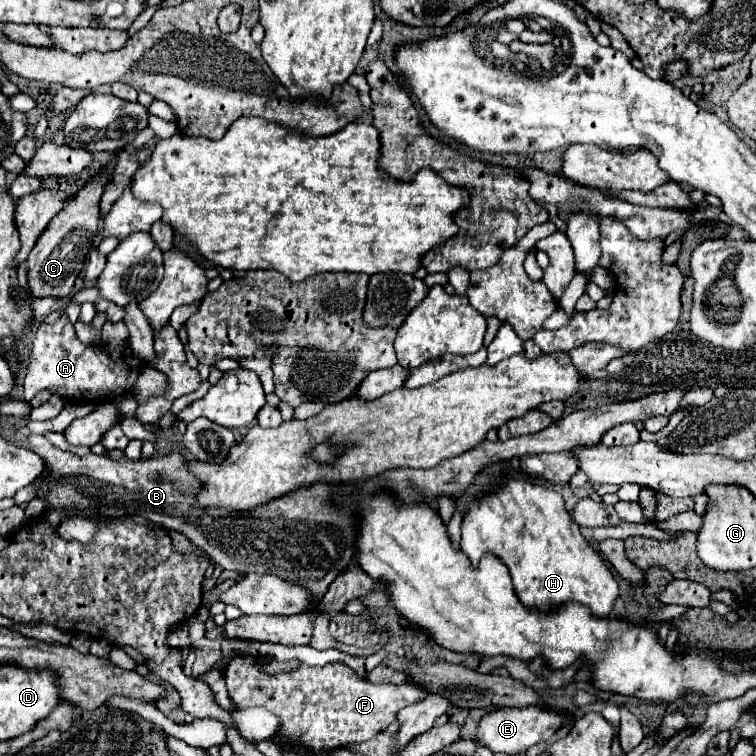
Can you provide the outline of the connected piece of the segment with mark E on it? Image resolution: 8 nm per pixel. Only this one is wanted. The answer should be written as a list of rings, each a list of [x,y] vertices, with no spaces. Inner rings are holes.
[[[525,707],[525,709],[493,709],[481,717],[477,723],[477,743],[489,747],[493,753],[507,753],[507,755],[523,755],[527,747],[547,741],[559,727],[563,719],[557,713],[543,711],[539,707]]]

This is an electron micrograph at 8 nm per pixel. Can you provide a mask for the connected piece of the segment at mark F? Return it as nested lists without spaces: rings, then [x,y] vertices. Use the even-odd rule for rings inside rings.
[[[235,655],[229,661],[229,665],[225,669],[229,697],[237,709],[267,707],[267,711],[277,715],[281,721],[279,731],[277,731],[277,743],[281,747],[289,747],[289,749],[305,749],[305,751],[313,751],[313,753],[327,751],[329,753],[335,749],[343,749],[345,745],[351,745],[351,743],[367,741],[373,735],[385,731],[387,725],[391,725],[395,721],[399,709],[415,703],[417,699],[425,699],[425,689],[417,683],[405,681],[401,685],[395,685],[395,683],[375,685],[367,677],[357,675],[351,667],[347,667],[341,661],[327,663],[323,667],[309,667],[309,665],[301,663],[293,671],[281,671],[275,675],[267,675],[267,673],[259,671],[255,667],[257,661],[259,659],[253,655]]]

